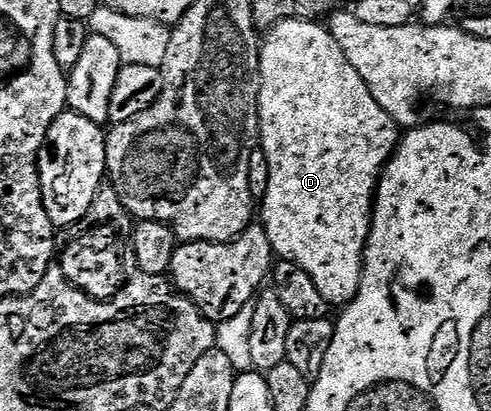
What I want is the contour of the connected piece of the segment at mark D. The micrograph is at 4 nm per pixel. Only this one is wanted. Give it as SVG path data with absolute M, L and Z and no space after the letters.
M280 19L274 27L266 32L263 39L263 48L257 51L257 82L259 84L259 142L261 154L267 159L267 192L263 194L261 200L261 215L263 219L261 225L271 242L272 252L280 260L296 263L309 273L317 293L332 308L342 309L355 300L357 289L361 285L361 273L363 272L363 251L367 247L367 238L371 232L371 216L373 214L373 204L375 201L375 189L379 185L379 176L383 173L383 168L391 159L391 154L399 145L401 138L400 128L395 126L393 117L373 101L373 93L361 81L357 69L349 65L345 53L335 43L330 30L326 26L318 27L320 24L315 21L305 19Z

